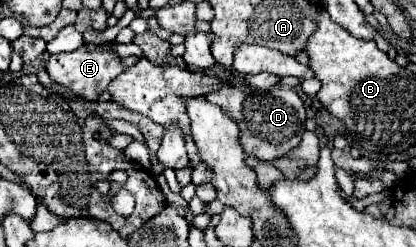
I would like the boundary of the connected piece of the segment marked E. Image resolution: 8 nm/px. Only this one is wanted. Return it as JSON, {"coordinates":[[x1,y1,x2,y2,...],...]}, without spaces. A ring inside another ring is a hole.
{"coordinates":[[83,44,75,52,51,56,45,70,49,72,53,82,69,88,73,94,77,94,77,96,81,96,85,100,95,102,107,90,109,82,121,74,123,68,127,68,127,66,121,62,121,58,111,48,111,44,99,44,99,46,97,44]]}

